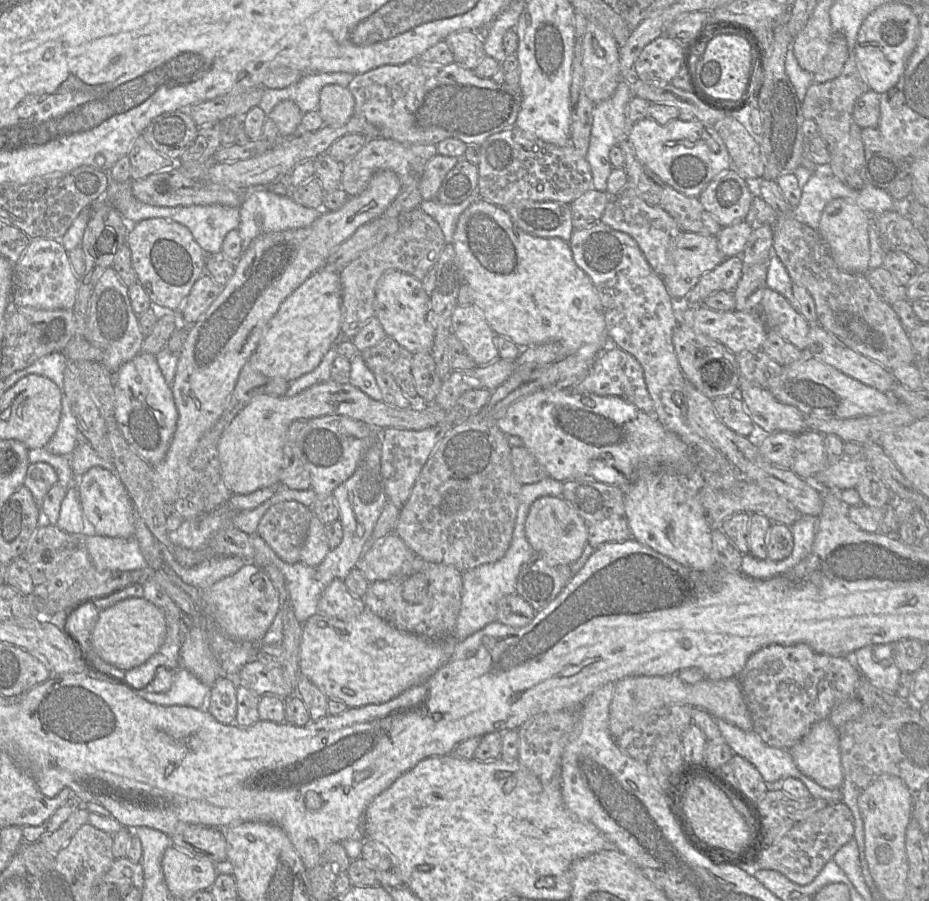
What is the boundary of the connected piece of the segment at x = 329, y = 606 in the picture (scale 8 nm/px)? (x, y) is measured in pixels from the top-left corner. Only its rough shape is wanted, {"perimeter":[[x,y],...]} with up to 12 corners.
{"perimeter":[[334,579],[322,593],[318,613],[353,620],[366,610],[363,598]]}

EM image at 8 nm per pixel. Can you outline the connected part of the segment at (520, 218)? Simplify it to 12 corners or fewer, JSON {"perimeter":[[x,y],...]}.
{"perimeter":[[519,201],[502,208],[518,228],[569,242],[570,204]]}

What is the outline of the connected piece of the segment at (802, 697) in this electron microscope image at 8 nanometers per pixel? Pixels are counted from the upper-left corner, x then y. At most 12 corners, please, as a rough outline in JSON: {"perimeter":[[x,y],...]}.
{"perimeter":[[753,653],[737,680],[753,730],[790,749],[857,699],[852,657]]}

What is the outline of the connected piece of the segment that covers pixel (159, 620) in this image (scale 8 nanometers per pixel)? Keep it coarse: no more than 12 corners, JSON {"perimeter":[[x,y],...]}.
{"perimeter":[[128,598],[96,614],[90,636],[123,671],[166,636],[163,612]]}

